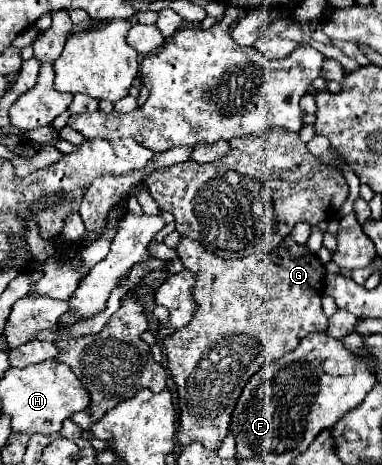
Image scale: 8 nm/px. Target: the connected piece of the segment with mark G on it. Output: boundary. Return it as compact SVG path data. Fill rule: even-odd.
M182 237L176 253L184 267L198 275L194 287L198 311L194 319L186 327L174 331L162 343L164 351L168 353L170 375L178 385L180 419L176 439L182 447L192 441L200 441L208 449L218 449L230 429L232 411L240 391L244 389L244 383L248 383L248 379L264 363L276 361L284 353L296 349L300 339L308 333L326 333L328 317L320 307L320 295L324 289L324 265L306 249L306 245L296 245L292 241L282 241L280 247L270 253L254 253L244 259L226 261L208 253L200 243Z

